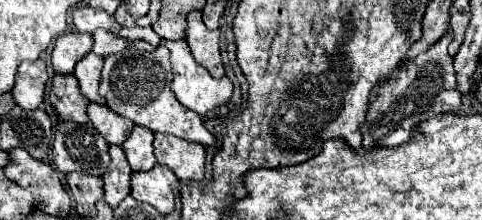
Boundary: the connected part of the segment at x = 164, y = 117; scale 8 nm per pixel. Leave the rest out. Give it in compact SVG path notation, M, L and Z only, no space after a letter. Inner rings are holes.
M159 45L151 53L127 47L121 53L105 57L99 91L103 93L109 109L131 119L135 125L145 125L153 133L171 133L187 141L197 141L205 147L213 147L215 137L203 127L203 121L197 113L189 111L175 99L171 81L173 71L169 63L169 51L163 45Z

